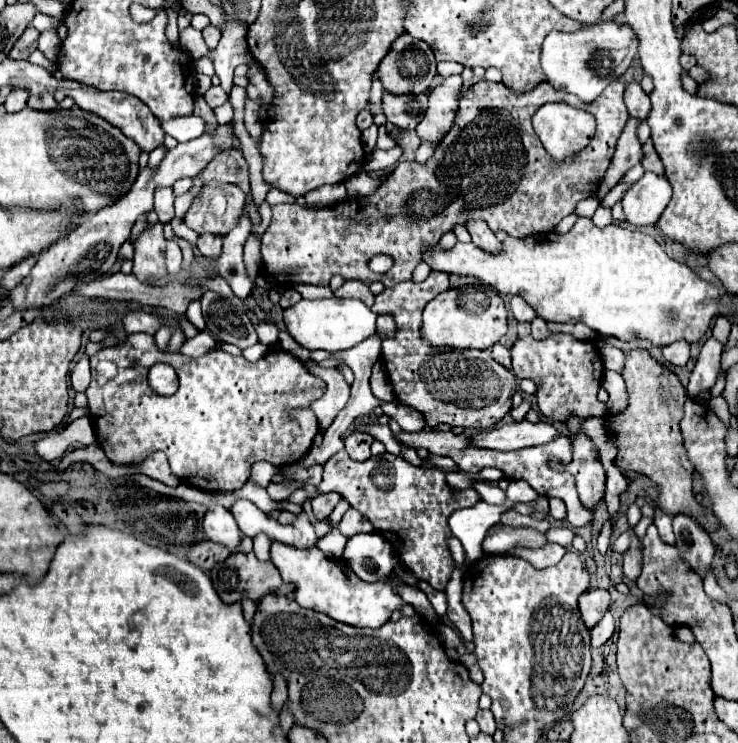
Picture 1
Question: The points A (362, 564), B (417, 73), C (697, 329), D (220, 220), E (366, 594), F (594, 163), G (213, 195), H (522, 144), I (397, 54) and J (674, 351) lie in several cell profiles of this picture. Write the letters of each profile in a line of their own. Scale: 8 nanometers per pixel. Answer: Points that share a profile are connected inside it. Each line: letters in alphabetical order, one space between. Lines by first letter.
A
B I
C
D G
E
F H
J

